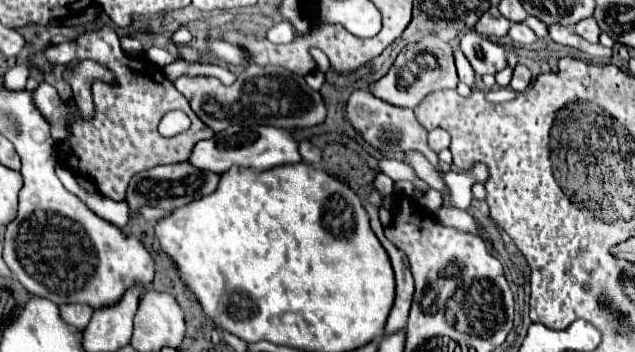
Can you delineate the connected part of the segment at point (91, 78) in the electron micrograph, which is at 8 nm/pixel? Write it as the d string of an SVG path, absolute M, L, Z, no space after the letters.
M80 60L78 64L66 68L64 80L70 84L70 88L74 92L74 100L78 104L82 116L92 116L92 110L94 110L92 84L96 80L110 82L110 78L116 78L112 74L112 70L94 60Z

